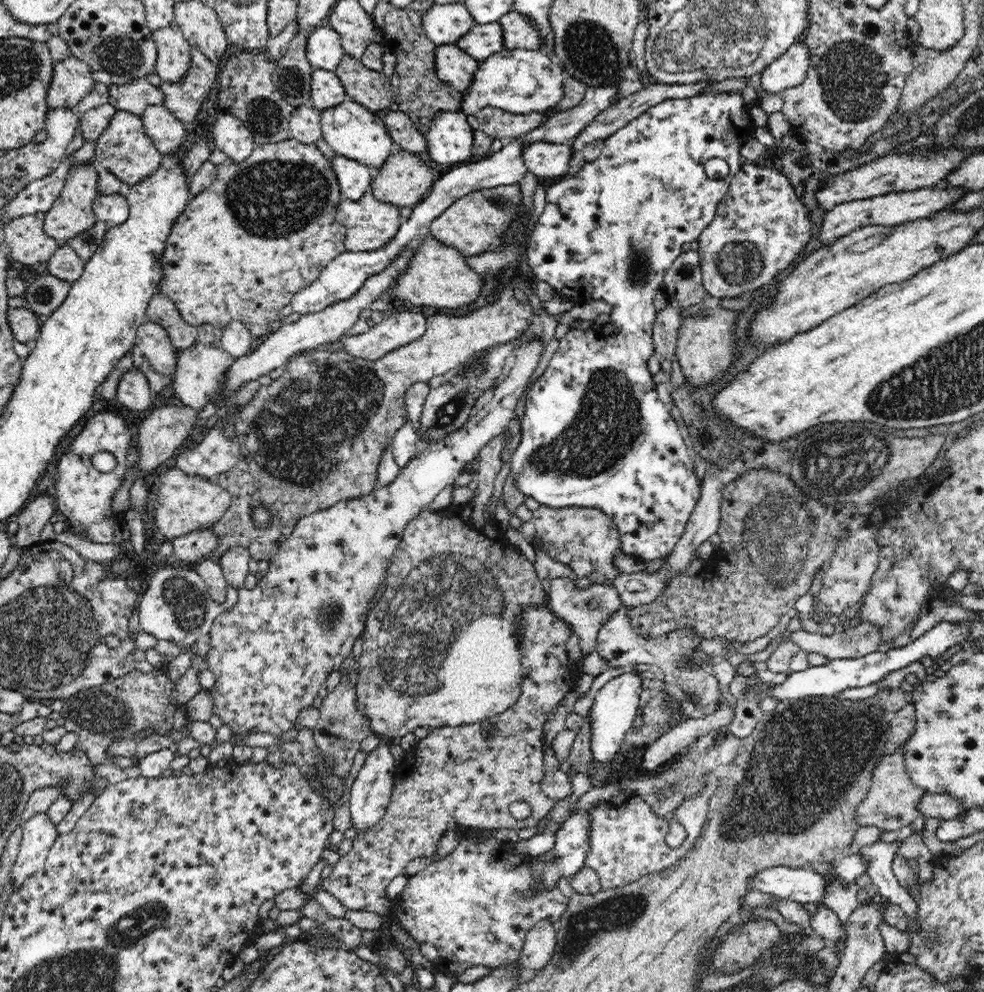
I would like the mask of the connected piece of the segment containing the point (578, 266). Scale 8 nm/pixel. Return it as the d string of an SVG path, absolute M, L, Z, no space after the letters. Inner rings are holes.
M714 92L684 98L664 100L648 108L642 115L630 120L626 126L614 132L603 142L601 153L593 161L587 161L574 176L565 176L547 187L546 206L544 212L535 223L526 246L528 264L536 279L547 282L554 288L555 294L566 296L573 304L587 300L605 300L612 304L610 321L605 325L594 327L590 332L568 330L559 340L559 348L550 360L542 376L534 381L527 395L526 410L521 421L522 438L512 458L511 474L515 478L518 490L526 496L532 496L552 508L582 507L595 508L608 515L620 531L622 553L632 555L642 561L656 560L669 556L675 545L684 534L685 526L701 495L701 486L692 466L692 453L686 448L684 439L678 431L677 423L671 415L670 406L658 399L657 384L652 381L652 374L646 367L646 361L655 354L653 343L653 324L656 318L654 295L663 286L664 275L672 263L680 256L682 245L691 243L702 234L702 231L714 220L718 206L729 191L731 180L740 167L740 148L747 136L752 135L756 126L750 116L749 107L741 92ZM710 158L722 158L728 163L729 172L724 178L710 178L706 175L704 164Z

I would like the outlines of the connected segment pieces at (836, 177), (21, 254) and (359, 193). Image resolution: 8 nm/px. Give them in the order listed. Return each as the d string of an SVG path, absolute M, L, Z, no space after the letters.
M938 149L929 157L922 153L898 153L888 152L884 156L874 158L872 162L864 166L838 172L828 176L823 182L823 187L816 192L815 199L819 207L825 212L834 210L836 206L854 200L868 200L874 196L888 196L890 193L908 192L920 190L921 188L932 188L941 184L941 181L954 170L966 158L967 155L962 149Z
M38 212L3 224L4 242L10 248L10 258L28 266L48 262L52 258L60 244L46 235L44 221L45 214Z
M334 156L330 161L343 199L360 201L362 196L371 192L370 188L375 174L371 167L342 156Z

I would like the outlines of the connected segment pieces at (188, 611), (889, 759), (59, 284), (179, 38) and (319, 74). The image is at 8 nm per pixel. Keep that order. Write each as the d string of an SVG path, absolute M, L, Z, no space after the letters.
M186 565L159 566L145 575L138 606L139 629L158 640L176 642L181 648L194 644L200 636L210 633L222 613L224 610L212 600L202 577Z
M900 748L892 754L884 754L873 772L871 787L867 797L857 806L858 824L876 826L882 831L898 832L902 827L908 826L919 815L920 799L928 793L925 788L914 784L907 771L905 756Z
M43 275L27 286L24 302L26 308L38 316L49 316L66 300L71 282L55 276Z
M173 20L168 26L153 31L152 36L158 49L154 73L158 74L162 82L184 82L192 64L191 46L179 24Z
M314 69L311 80L311 105L322 112L348 100L346 90L334 71Z

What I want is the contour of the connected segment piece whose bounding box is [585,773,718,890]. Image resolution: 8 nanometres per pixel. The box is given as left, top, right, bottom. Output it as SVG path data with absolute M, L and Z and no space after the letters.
M710 773L705 778L705 790L693 799L686 799L683 805L676 811L678 822L686 831L686 839L680 846L672 848L666 843L666 836L669 834L669 824L666 819L658 819L642 797L635 791L626 787L620 788L618 794L606 802L599 802L597 806L589 809L589 817L592 821L590 826L590 850L586 855L585 866L590 867L601 880L602 890L618 888L625 884L638 880L641 876L665 871L673 866L674 863L680 862L684 855L694 846L695 840L700 836L707 822L708 806L710 797L716 792L718 779L714 773Z

